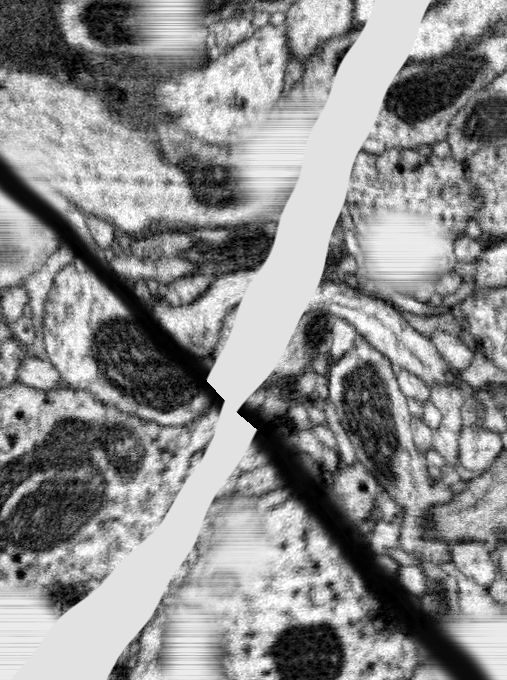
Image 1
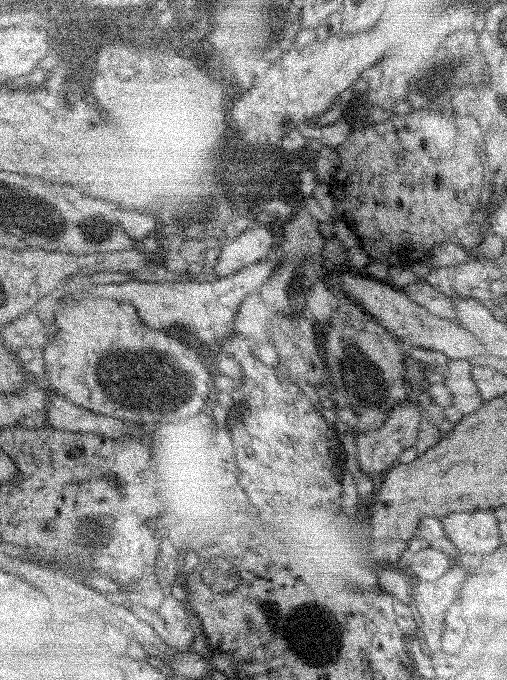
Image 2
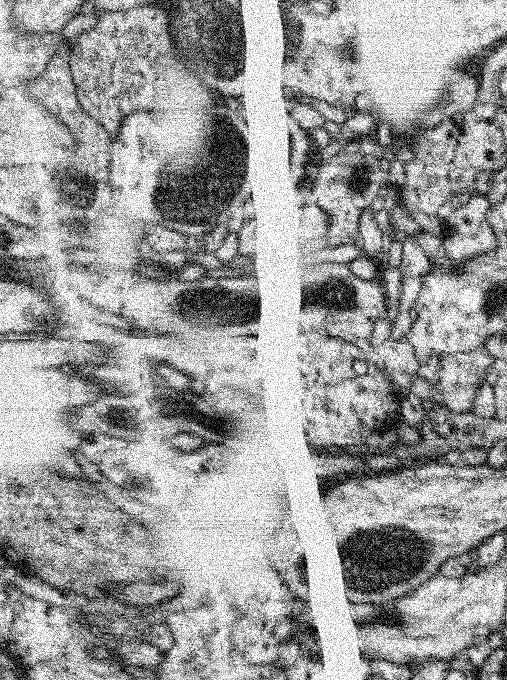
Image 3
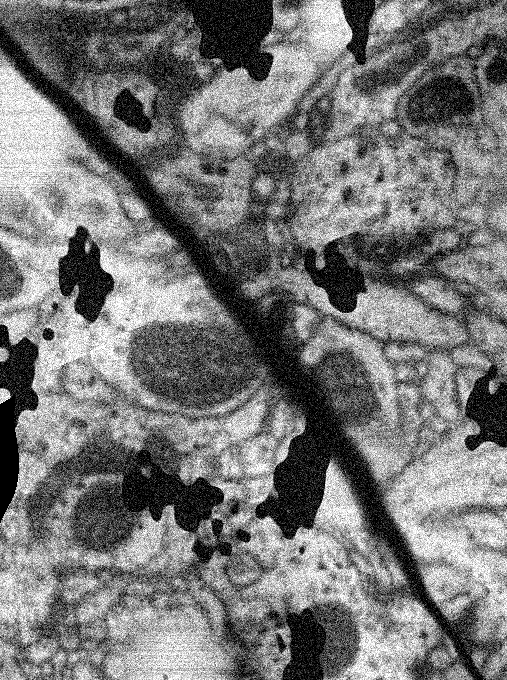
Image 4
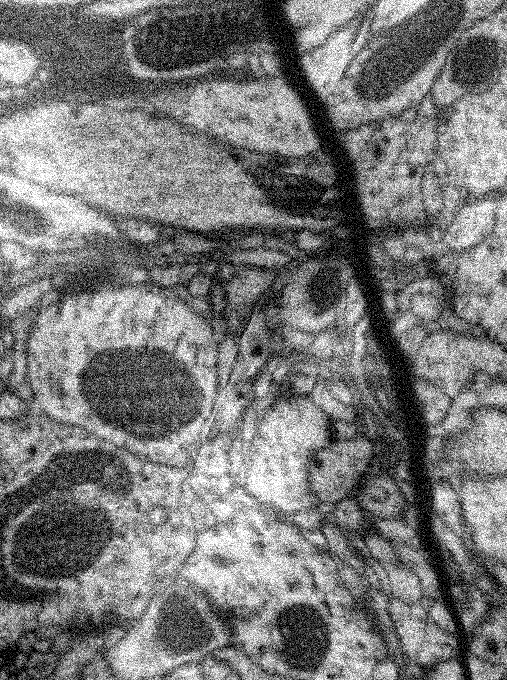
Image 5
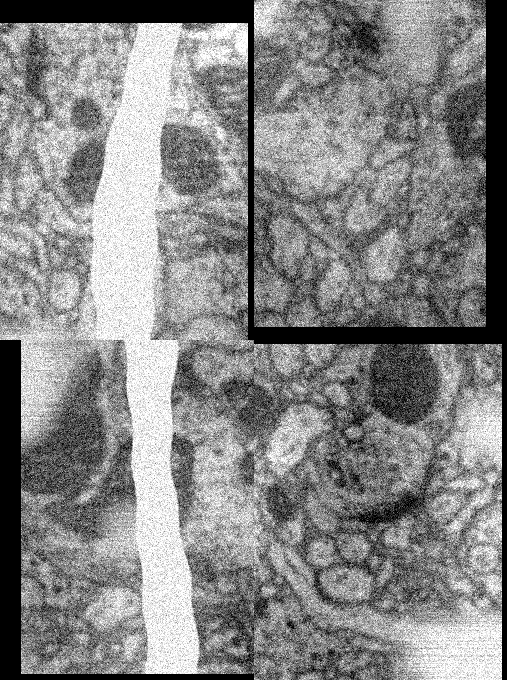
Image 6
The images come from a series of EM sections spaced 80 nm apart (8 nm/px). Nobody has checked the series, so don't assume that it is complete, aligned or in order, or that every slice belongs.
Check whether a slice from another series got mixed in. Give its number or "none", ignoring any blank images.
6

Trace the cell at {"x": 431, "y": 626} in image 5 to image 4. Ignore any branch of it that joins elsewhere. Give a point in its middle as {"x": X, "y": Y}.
{"x": 331, "y": 636}

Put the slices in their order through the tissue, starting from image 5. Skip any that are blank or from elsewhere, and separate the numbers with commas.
5, 1, 4, 2, 3

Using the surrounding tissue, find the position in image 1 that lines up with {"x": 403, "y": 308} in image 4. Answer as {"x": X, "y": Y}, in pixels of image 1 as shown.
{"x": 419, "y": 346}

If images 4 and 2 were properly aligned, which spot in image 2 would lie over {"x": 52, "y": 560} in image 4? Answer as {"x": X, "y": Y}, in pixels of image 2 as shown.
{"x": 47, "y": 580}

